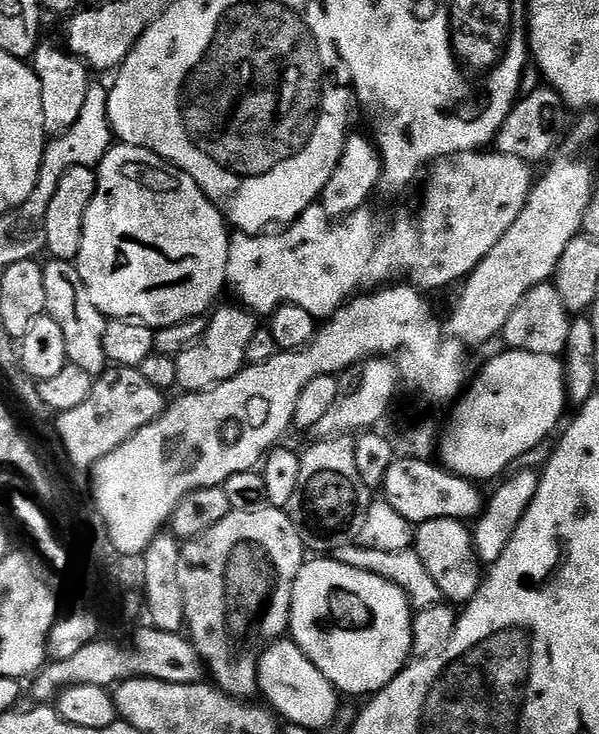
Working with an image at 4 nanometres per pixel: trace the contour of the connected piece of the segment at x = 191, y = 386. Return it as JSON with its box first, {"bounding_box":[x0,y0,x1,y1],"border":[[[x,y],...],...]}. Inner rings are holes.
{"bounding_box":[176,307,258,393],"border":[[[217,307],[207,317],[208,328],[204,331],[204,337],[197,344],[190,345],[182,355],[176,357],[178,366],[176,383],[185,393],[207,392],[208,389],[216,388],[222,382],[234,378],[245,368],[246,346],[250,346],[250,338],[254,338],[258,320],[247,308],[235,307]]]}

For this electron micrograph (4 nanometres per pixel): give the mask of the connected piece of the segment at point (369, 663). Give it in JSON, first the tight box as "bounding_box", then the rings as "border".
{"bounding_box":[288,558,414,697],"border":[[[331,558],[312,559],[305,562],[302,570],[298,570],[298,578],[294,582],[288,623],[290,638],[302,650],[302,654],[310,658],[310,662],[314,662],[322,674],[326,674],[337,692],[345,697],[371,697],[382,691],[413,659],[414,605],[407,593],[392,581]]]}

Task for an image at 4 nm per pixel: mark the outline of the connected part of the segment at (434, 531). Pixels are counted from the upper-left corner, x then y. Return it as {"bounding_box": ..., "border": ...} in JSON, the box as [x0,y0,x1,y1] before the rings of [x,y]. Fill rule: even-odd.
{"bounding_box":[413,518,484,606],"border":[[[434,518],[430,522],[422,522],[415,529],[413,549],[436,582],[445,601],[463,606],[477,595],[484,574],[479,556],[476,555],[473,533],[465,521]]]}

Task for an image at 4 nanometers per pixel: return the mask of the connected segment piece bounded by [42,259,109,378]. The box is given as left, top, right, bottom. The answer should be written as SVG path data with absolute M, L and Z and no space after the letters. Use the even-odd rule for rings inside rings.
M49 259L47 263L42 268L42 286L46 288L45 309L47 315L52 316L54 322L58 322L58 327L66 338L68 363L86 370L86 374L94 378L103 376L109 367L106 350L102 350L102 334L108 320L85 294L84 283L73 261Z

